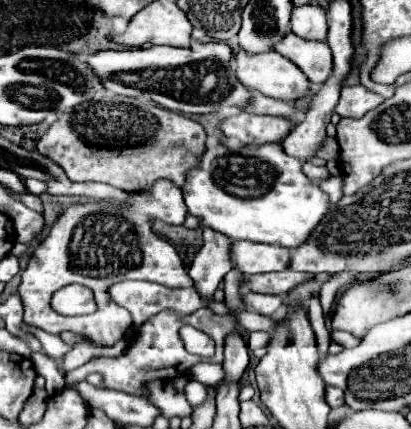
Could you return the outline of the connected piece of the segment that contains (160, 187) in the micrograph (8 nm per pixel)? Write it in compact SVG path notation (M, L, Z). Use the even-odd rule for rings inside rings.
M159 180L155 182L155 186L147 192L133 192L129 194L129 200L119 206L119 202L109 200L109 202L87 202L87 204L79 204L79 206L69 206L53 224L49 236L37 246L37 250L33 252L27 270L23 272L23 280L19 286L19 296L23 300L25 312L27 312L27 320L29 326L39 326L45 332L51 334L61 334L65 330L71 332L79 332L83 336L89 336L95 344L103 344L103 346L115 346L119 340L123 340L125 330L133 324L129 312L121 306L117 306L113 302L113 298L109 296L107 288L111 284L123 282L123 280L145 280L145 282L155 282L155 284L163 284L169 288L189 288L193 282L187 276L185 268L181 268L181 258L177 256L175 248L169 242L163 242L155 236L155 232L151 230L151 220L159 218L167 224L183 224L187 216L187 206L183 202L183 194L179 188L175 188L175 184L171 184L169 180ZM65 284L83 284L87 288L91 288L95 292L95 300L97 300L97 312L87 316L63 317L59 314L51 314L51 296L55 290L63 288Z

